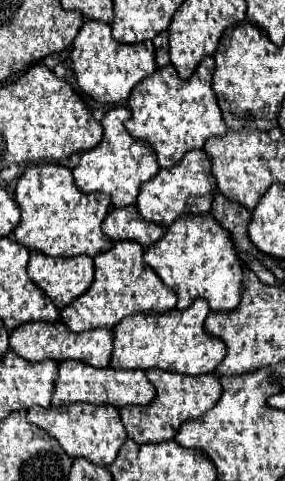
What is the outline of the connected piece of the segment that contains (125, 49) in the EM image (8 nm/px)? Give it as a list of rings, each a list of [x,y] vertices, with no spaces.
[[[87,20],[77,38],[73,40],[71,50],[71,68],[75,72],[75,80],[83,94],[93,98],[99,104],[117,104],[127,100],[133,86],[155,72],[155,48],[151,40],[141,44],[121,44],[111,36],[111,26],[99,20]]]

